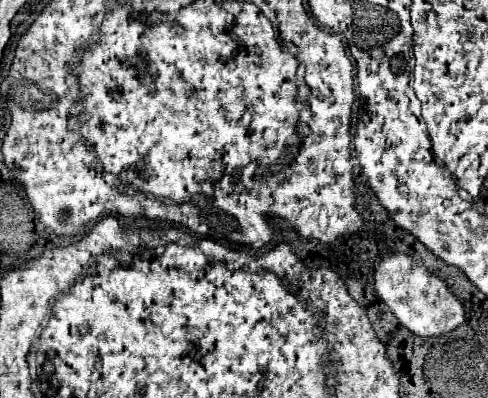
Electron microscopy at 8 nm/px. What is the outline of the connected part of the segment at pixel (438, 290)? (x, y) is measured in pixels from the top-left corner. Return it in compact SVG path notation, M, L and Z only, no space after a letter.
M386 254L376 264L374 284L378 296L390 306L404 328L418 336L440 336L464 322L462 302L448 290L446 282L430 274L418 260L406 254Z

